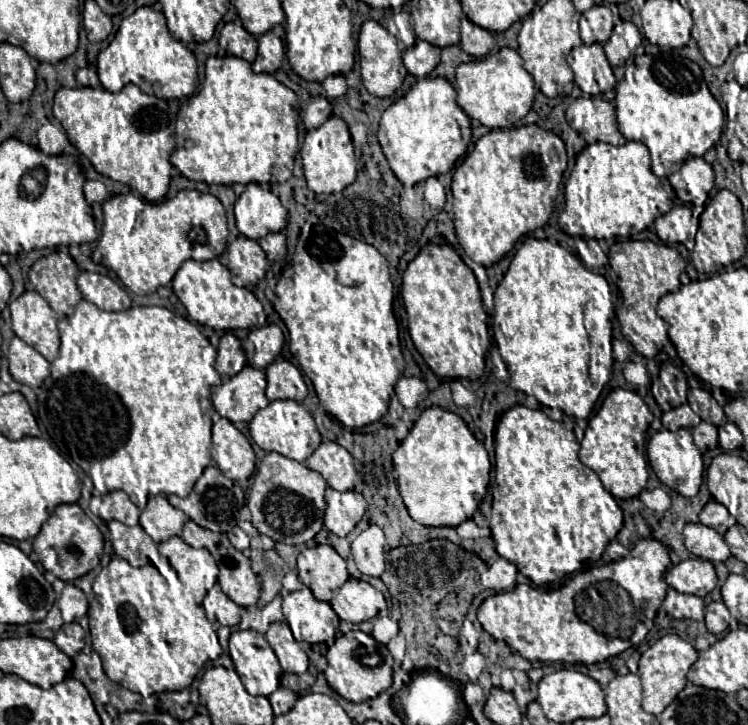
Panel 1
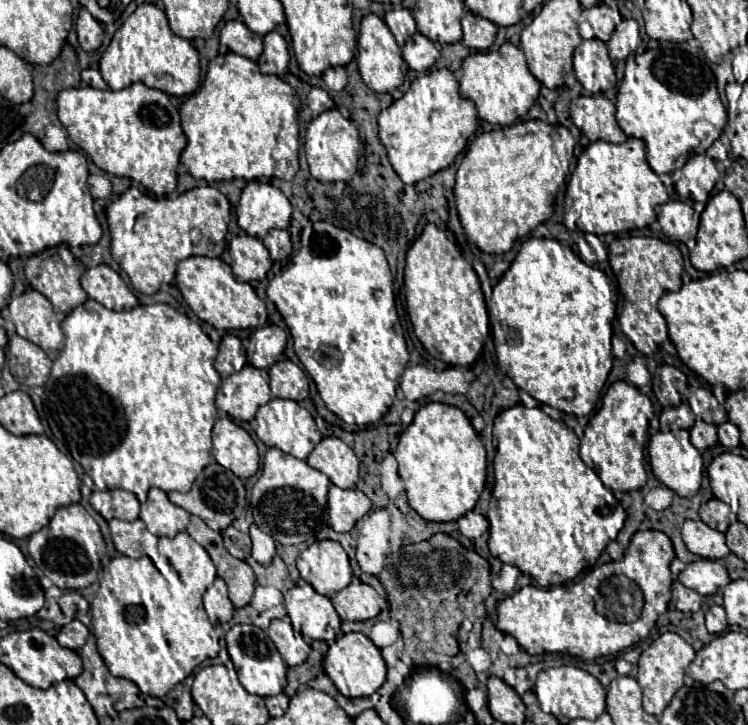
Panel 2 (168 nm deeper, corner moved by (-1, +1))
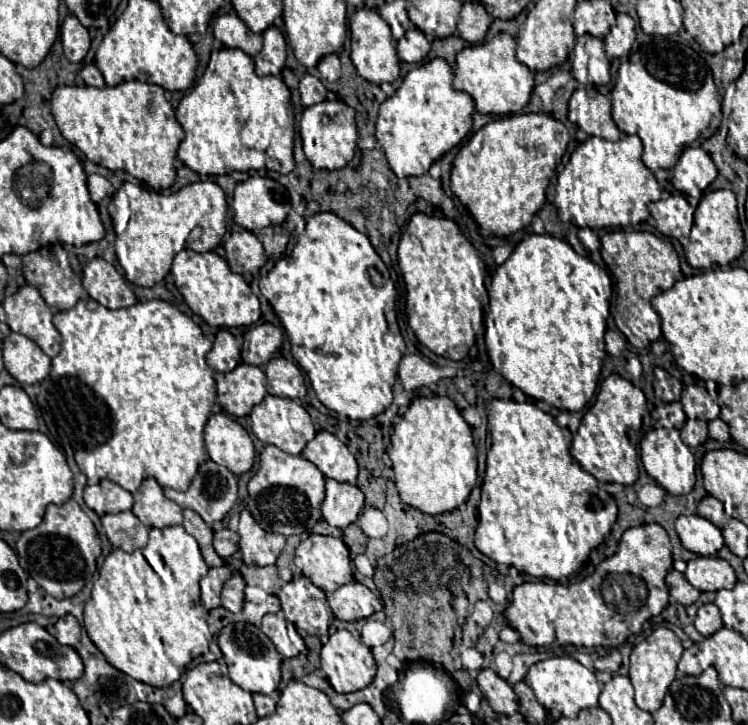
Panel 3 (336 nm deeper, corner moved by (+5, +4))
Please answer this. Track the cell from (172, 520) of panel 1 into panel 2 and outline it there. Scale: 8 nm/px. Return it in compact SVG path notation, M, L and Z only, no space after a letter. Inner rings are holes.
M150 489L148 501L143 504L141 519L144 523L148 523L148 529L154 535L174 537L176 533L186 529L190 513L186 513L182 507L172 505L164 491Z

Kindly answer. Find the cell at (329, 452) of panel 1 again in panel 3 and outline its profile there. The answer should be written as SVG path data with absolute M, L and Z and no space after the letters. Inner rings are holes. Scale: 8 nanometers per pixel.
M322 430L310 440L302 452L306 460L318 466L318 470L326 478L334 478L338 482L354 484L358 476L358 464L352 452L344 442L340 442L334 434Z

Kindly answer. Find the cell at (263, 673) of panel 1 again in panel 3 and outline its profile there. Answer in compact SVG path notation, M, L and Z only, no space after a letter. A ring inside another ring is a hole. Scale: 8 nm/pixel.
M244 622L228 624L228 626L222 628L222 632L218 636L218 644L220 644L220 650L226 658L230 680L234 684L238 684L242 690L252 692L252 694L254 692L272 694L278 688L282 656L278 654L278 650L270 642L270 638L258 626L244 624Z

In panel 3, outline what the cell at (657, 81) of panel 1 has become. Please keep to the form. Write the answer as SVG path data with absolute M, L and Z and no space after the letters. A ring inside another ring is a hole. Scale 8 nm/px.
M656 36L654 42L640 46L634 54L621 61L616 76L616 84L610 93L612 118L618 128L626 134L638 134L644 144L644 164L656 172L660 168L672 168L678 162L678 156L688 146L700 146L710 138L722 121L721 102L718 90L714 86L712 72L704 58L686 44L678 44L670 38Z

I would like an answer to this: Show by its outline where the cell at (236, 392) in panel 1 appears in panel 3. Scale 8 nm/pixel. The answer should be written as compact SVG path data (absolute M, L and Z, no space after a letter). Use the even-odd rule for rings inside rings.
M244 362L224 374L217 381L216 389L219 403L232 416L248 416L250 410L268 394L264 370Z

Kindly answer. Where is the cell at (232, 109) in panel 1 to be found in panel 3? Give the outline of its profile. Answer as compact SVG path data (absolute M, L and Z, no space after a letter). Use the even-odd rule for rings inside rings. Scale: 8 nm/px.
M236 48L214 50L202 80L188 90L176 108L176 120L184 128L184 140L178 158L200 176L218 176L230 172L248 172L268 168L280 174L294 170L294 113L290 106L290 90L276 76L258 76L252 58Z

